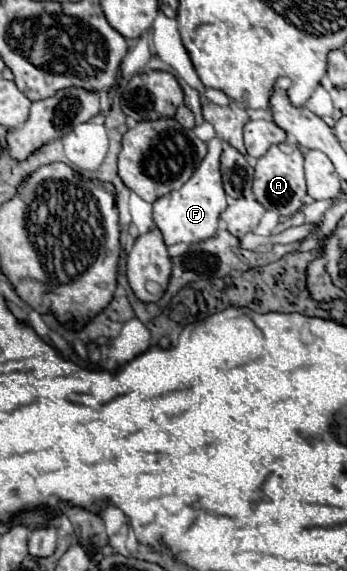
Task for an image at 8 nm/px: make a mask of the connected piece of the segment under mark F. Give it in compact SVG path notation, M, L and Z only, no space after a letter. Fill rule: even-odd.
M218 137L208 141L208 155L194 171L194 175L178 189L154 201L154 225L160 229L166 245L176 243L198 243L210 239L218 227L218 215L226 209L226 193L220 177L220 153L222 141Z

